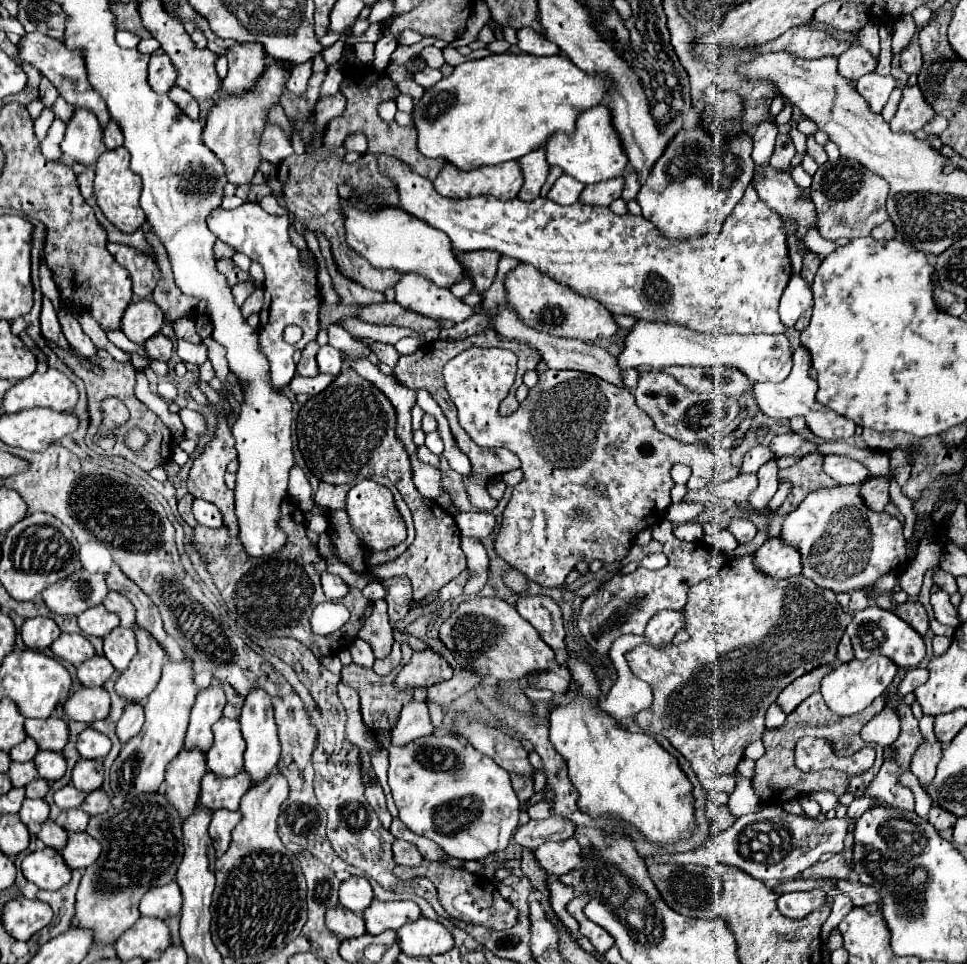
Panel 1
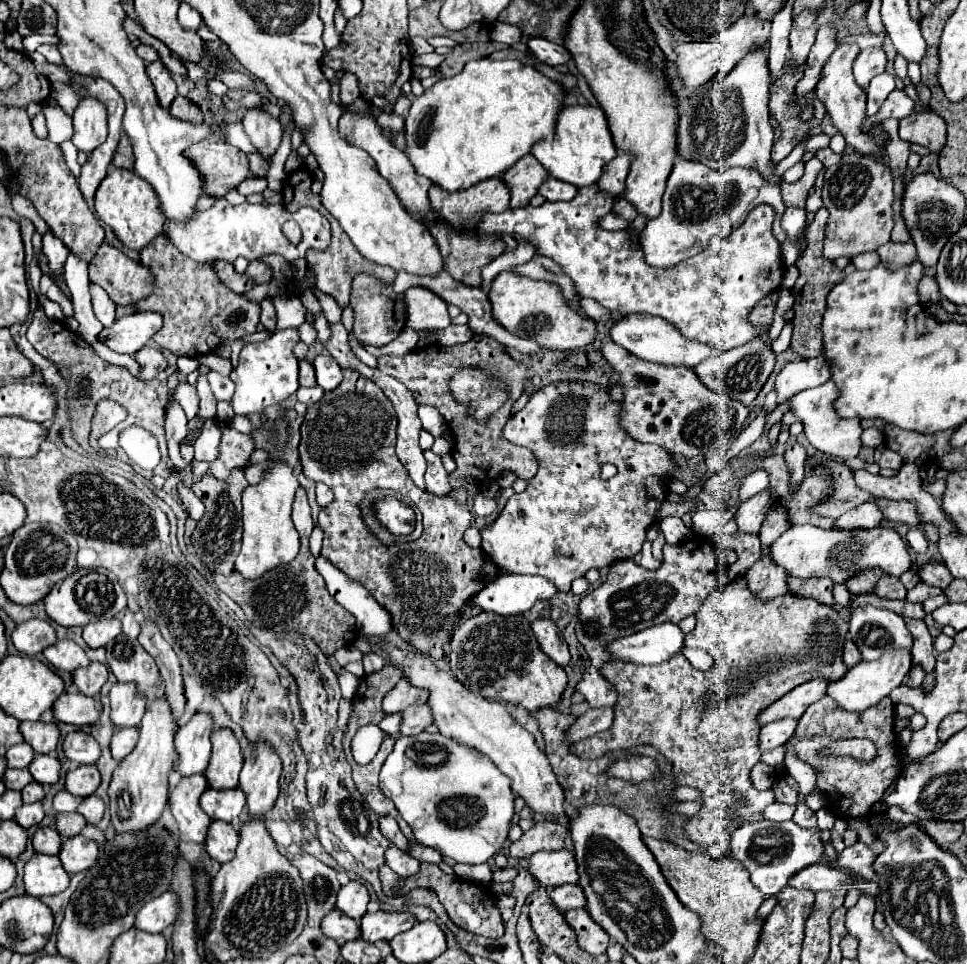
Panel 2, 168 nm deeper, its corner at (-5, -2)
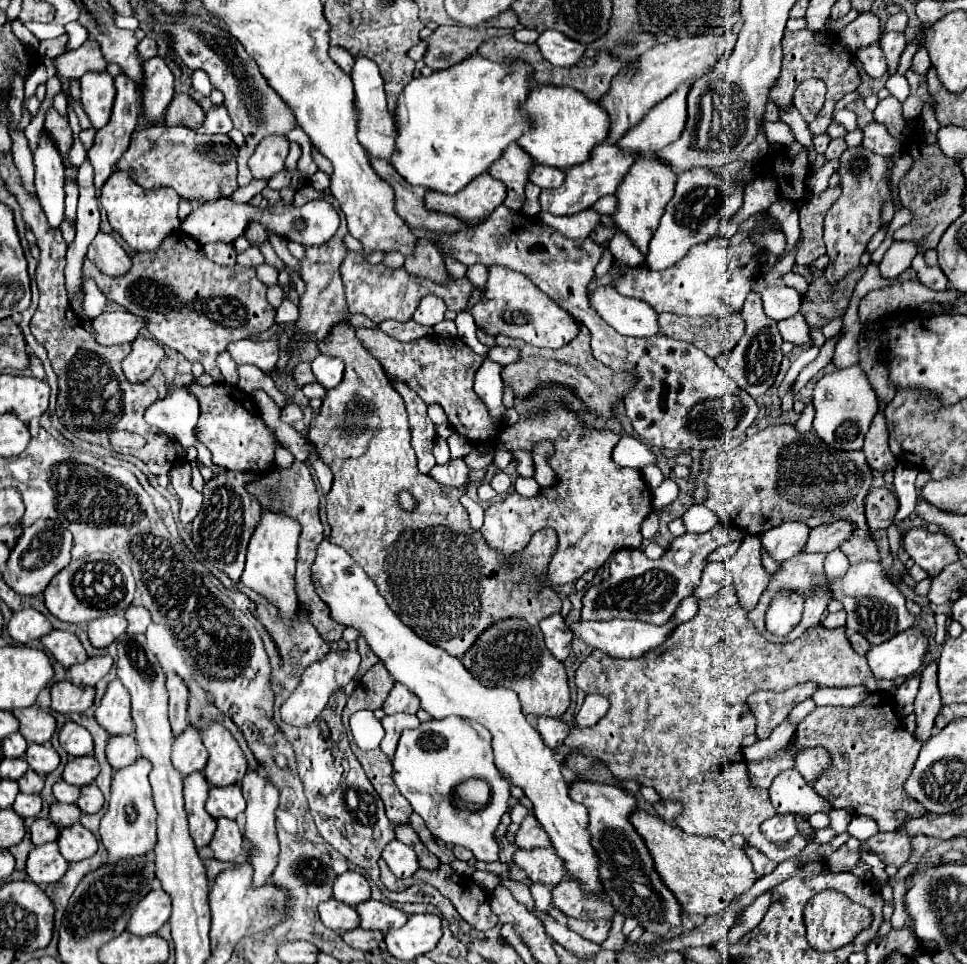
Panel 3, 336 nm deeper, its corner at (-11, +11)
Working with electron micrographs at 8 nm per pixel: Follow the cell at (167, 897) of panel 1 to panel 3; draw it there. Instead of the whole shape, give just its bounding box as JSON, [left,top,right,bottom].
[126,890,170,936]

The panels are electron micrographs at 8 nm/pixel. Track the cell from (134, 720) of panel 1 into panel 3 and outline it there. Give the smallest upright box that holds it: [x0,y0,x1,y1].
[106,734,138,770]

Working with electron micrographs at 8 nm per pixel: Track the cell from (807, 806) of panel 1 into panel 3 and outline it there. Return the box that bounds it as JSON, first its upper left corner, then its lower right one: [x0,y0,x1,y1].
[788,698,816,724]

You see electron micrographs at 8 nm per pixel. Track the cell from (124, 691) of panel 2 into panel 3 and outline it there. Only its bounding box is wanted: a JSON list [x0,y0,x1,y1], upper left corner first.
[94,680,132,736]

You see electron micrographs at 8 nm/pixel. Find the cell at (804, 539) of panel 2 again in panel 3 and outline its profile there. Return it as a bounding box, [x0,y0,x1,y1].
[760,522,810,562]

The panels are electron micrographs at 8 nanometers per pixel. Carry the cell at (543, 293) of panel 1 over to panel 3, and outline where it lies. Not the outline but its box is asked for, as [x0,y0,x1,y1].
[466,266,578,348]

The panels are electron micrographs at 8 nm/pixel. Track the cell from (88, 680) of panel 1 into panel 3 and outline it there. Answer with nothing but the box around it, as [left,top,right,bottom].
[68,656,112,686]

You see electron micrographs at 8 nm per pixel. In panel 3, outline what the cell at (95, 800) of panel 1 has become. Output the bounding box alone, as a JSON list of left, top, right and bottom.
[76,784,104,814]

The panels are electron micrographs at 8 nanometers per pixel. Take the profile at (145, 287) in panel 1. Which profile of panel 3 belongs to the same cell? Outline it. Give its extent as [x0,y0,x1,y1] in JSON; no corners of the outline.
[86,232,132,276]

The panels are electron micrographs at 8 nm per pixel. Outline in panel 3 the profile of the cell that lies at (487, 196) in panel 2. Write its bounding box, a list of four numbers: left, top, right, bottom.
[424,172,506,224]

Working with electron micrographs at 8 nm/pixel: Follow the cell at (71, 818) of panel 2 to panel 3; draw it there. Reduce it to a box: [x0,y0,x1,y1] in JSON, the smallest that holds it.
[50,802,80,830]

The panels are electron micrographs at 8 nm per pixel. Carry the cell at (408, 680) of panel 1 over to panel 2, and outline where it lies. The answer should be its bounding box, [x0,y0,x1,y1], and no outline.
[384,679,430,715]

